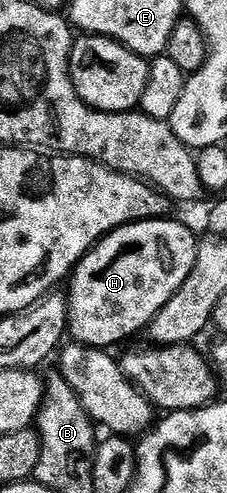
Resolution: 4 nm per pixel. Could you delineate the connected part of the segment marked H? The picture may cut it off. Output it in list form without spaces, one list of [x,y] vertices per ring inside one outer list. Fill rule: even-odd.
[[[173,217],[145,218],[142,222],[127,222],[111,234],[97,239],[68,278],[66,307],[68,334],[75,343],[89,347],[113,348],[117,342],[133,336],[137,330],[145,331],[150,322],[172,300],[174,293],[188,280],[198,255],[199,235],[196,236],[182,222],[173,222]]]

